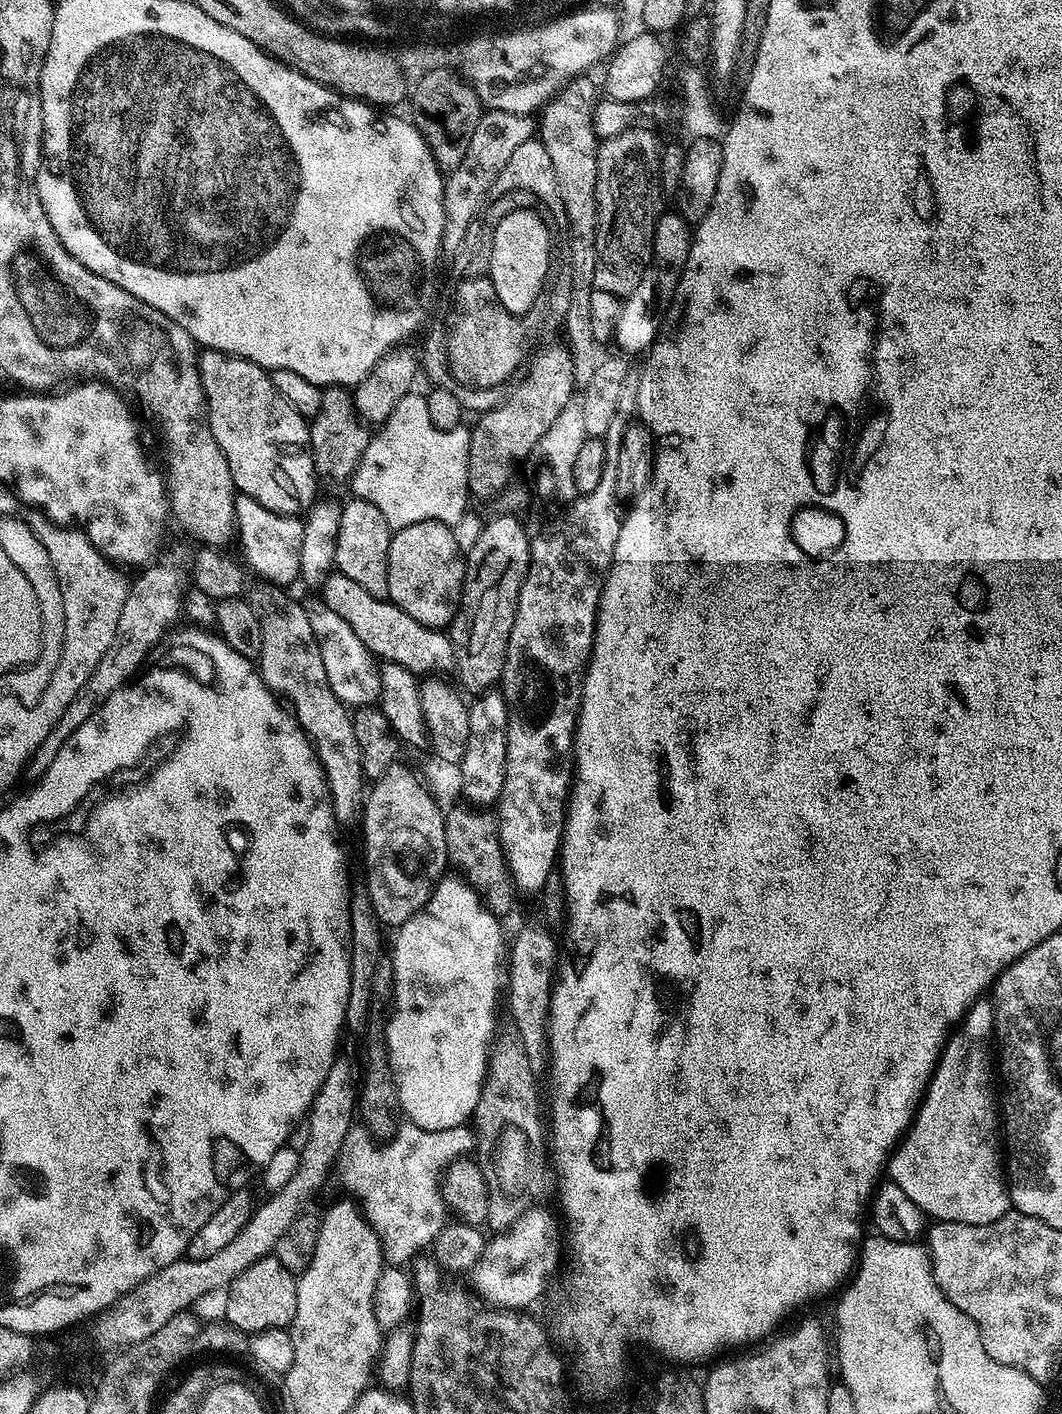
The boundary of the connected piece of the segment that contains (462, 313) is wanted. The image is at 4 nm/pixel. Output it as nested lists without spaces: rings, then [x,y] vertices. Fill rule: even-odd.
[[[468,282],[460,288],[454,310],[443,315],[444,328],[429,331],[422,344],[432,344],[432,348],[436,348],[436,340],[444,340],[448,376],[452,376],[460,388],[472,388],[472,392],[495,391],[504,380],[510,379],[516,371],[519,373],[526,360],[526,348],[516,348],[516,336],[520,336],[525,325],[522,323],[516,328],[522,322],[521,317],[515,315],[513,320],[508,320],[509,314],[510,310],[506,310],[498,302],[498,296],[492,294],[488,282]]]

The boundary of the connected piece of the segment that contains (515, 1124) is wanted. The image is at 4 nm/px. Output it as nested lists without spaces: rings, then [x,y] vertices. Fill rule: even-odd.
[[[507,1030],[500,1035],[500,1033],[493,1039],[489,1049],[488,1069],[484,1074],[484,1085],[480,1091],[478,1098],[478,1106],[472,1111],[472,1118],[470,1127],[476,1133],[476,1147],[474,1149],[475,1167],[479,1168],[482,1178],[486,1181],[486,1194],[488,1195],[488,1219],[486,1221],[487,1227],[492,1227],[493,1233],[503,1232],[504,1229],[509,1228],[519,1216],[526,1214],[528,1208],[533,1207],[537,1203],[536,1200],[544,1192],[544,1167],[547,1169],[550,1164],[549,1157],[546,1155],[546,1124],[542,1119],[542,1096],[536,1093],[536,1076],[538,1076],[537,1069],[533,1068],[530,1058],[526,1056],[526,1048],[522,1045],[522,1040],[515,1031]]]

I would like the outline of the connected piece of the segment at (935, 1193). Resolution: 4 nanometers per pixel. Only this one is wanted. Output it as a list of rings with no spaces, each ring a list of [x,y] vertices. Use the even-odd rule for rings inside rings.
[[[981,998],[968,1009],[963,1020],[958,1027],[949,1035],[947,1044],[944,1045],[943,1052],[940,1053],[940,1061],[936,1064],[936,1069],[932,1072],[932,1080],[928,1084],[928,1090],[924,1093],[924,1099],[921,1100],[919,1108],[916,1110],[912,1121],[912,1128],[908,1131],[908,1136],[902,1142],[902,1146],[897,1149],[896,1156],[892,1159],[892,1165],[888,1167],[886,1180],[898,1186],[899,1191],[905,1198],[921,1211],[929,1221],[936,1220],[940,1224],[973,1224],[982,1222],[986,1217],[991,1216],[998,1208],[998,1196],[994,1191],[994,1176],[990,1171],[990,1130],[996,1127],[998,1119],[998,1100],[992,1097],[992,1072],[994,1076],[994,1060],[988,1057],[988,1040],[993,1037],[994,1029],[992,1026],[992,1005],[991,1001]]]

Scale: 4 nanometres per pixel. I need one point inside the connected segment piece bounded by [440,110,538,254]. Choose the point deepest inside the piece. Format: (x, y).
(466, 189)

